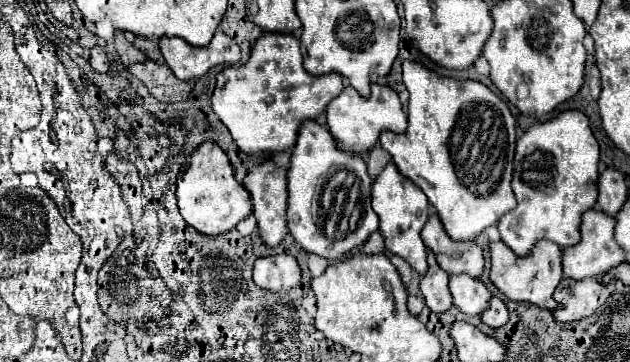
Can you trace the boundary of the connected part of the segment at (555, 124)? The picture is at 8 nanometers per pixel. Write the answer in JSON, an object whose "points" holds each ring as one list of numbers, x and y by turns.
{"points":[[566,110,548,122,534,124,532,128,528,128,526,134,516,142,512,190,516,194,518,204,498,222,502,242,520,258,530,254,530,250,540,240,556,242,562,248,576,246,580,242,582,214,594,208,598,200,598,176,600,176,598,158,600,158,600,146,590,130,588,118,580,110]]}

